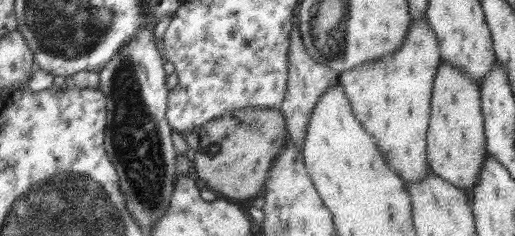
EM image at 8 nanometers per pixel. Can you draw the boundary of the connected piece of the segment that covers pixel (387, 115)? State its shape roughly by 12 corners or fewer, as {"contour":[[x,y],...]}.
{"contour":[[402,46],[338,75],[352,114],[405,182],[427,163],[440,46]]}

